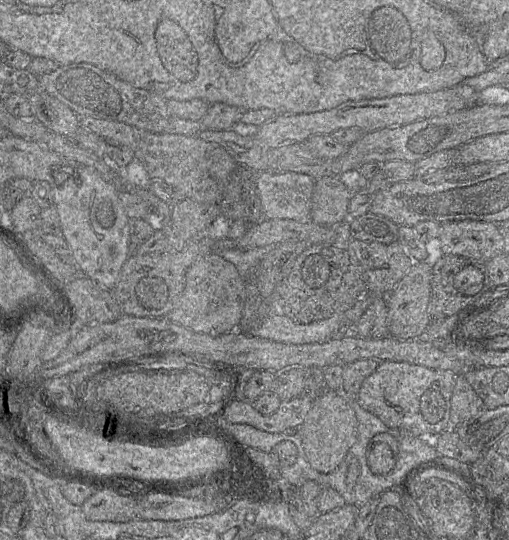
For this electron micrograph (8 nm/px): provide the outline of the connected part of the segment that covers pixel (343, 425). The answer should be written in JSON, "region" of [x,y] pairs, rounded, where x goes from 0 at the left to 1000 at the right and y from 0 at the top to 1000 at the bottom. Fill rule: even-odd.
{"region":[[[658,722],[637,724],[615,746],[595,785],[582,794],[601,850],[615,869],[642,878],[656,872],[701,815],[703,778],[684,744]]]}

